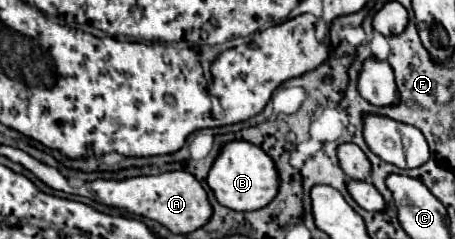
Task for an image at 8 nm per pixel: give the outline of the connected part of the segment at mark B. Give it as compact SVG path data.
M234 140L226 144L220 156L216 158L208 174L208 186L212 188L216 200L222 206L248 212L248 210L260 210L276 198L280 178L278 178L278 168L274 166L274 160L262 148L244 140Z

